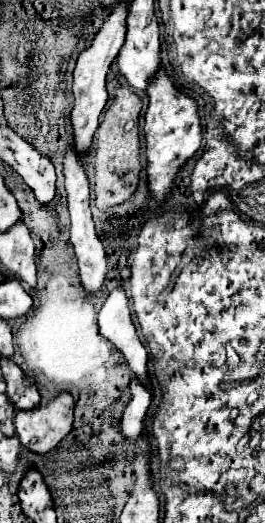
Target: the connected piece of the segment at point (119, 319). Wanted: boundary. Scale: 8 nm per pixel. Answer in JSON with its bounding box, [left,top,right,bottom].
[98,287,152,391]

